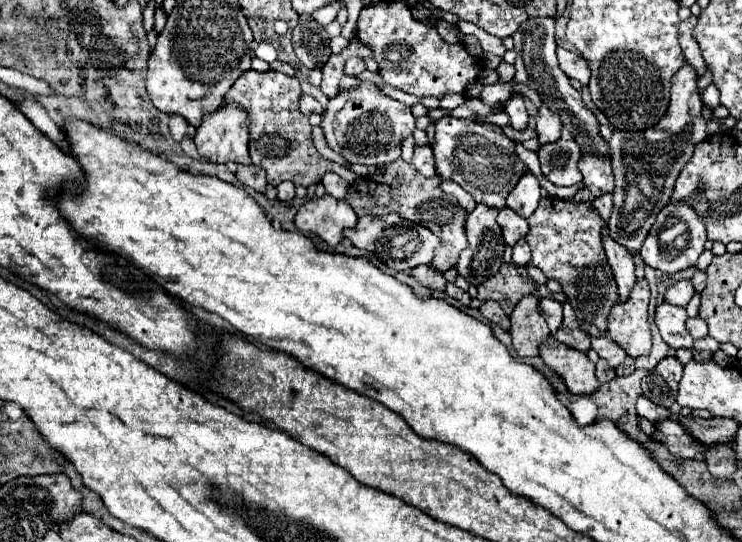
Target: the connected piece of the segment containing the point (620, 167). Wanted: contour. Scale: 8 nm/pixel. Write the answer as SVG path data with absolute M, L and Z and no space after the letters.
M685 64L671 80L669 110L657 126L641 132L613 130L611 140L607 140L615 174L615 208L607 224L607 234L615 242L621 242L631 256L639 254L643 240L653 226L653 218L669 204L675 180L689 162L695 144L707 138L707 120L701 110L703 102L697 94L697 74L691 64Z

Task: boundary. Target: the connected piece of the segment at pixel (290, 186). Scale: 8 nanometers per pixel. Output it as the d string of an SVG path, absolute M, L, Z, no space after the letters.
M281 182L281 184L277 186L277 198L279 198L281 202L293 200L293 198L295 198L295 184L293 184L293 182Z

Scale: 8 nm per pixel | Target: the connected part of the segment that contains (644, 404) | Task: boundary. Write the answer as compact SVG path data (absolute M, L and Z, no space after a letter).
M641 396L641 398L637 400L635 410L637 410L639 416L643 416L643 418L647 418L647 420L651 420L651 422L659 422L659 420L665 420L665 418L669 416L669 410L667 410L667 408L653 404L653 402L651 402L649 398L645 398L645 396Z

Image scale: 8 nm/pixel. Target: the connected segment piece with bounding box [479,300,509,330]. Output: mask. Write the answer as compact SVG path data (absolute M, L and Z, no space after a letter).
M487 300L487 302L483 302L483 306L481 306L479 310L481 310L481 316L483 316L487 322L497 324L497 326L501 326L503 330L509 330L509 318L505 316L505 312L501 310L501 306L499 306L497 302Z

